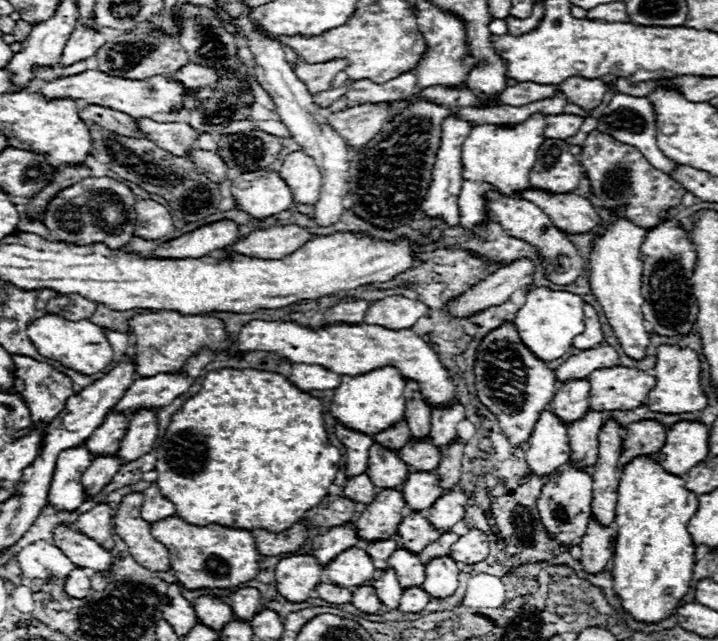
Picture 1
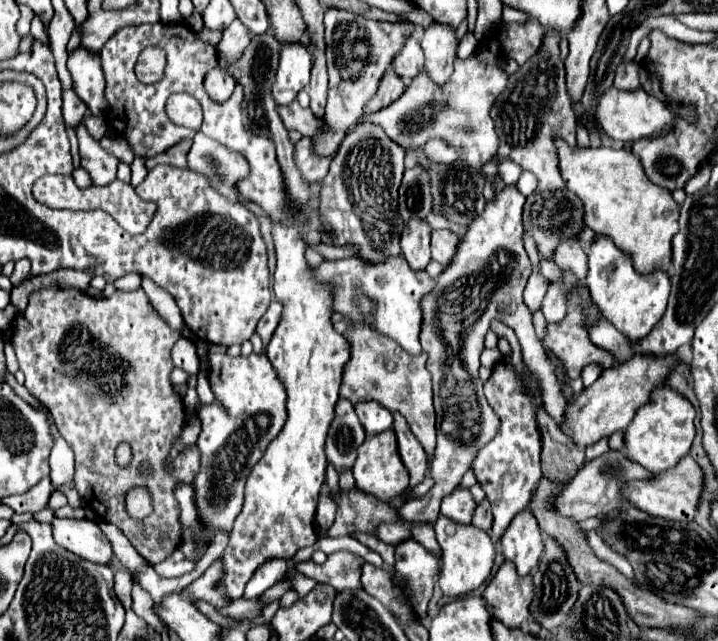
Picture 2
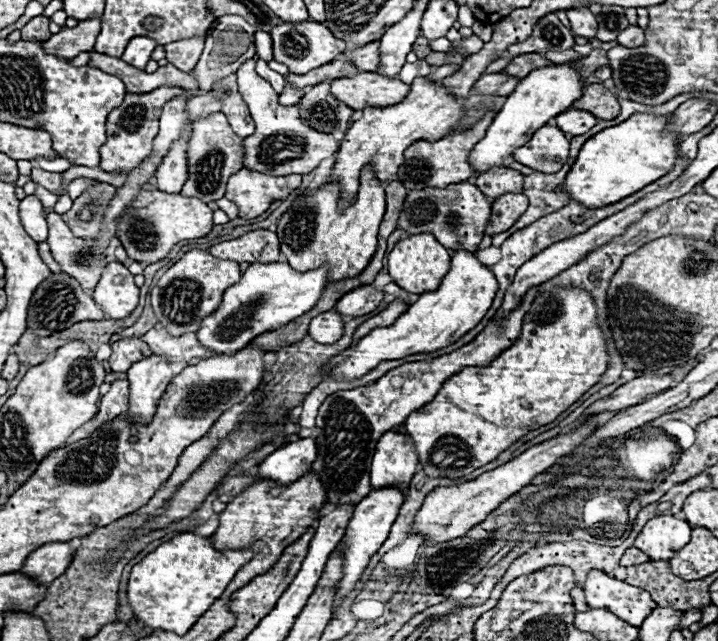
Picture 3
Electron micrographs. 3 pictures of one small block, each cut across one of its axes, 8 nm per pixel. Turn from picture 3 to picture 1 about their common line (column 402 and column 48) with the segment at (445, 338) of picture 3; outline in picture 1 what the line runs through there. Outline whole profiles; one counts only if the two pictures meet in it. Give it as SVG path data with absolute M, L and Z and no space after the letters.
M44 314L28 324L28 336L30 340L34 340L34 346L42 356L58 360L66 368L72 368L86 376L104 370L112 362L112 346L106 340L104 330L90 320L72 322L58 314Z

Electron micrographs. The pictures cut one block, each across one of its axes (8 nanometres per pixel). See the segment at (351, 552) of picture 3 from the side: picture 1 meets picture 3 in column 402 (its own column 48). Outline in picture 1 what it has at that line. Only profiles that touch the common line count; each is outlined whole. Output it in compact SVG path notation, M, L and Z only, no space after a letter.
M86 444L60 452L52 478L52 488L48 492L48 504L58 504L58 508L74 510L84 502L82 472L90 466L90 460L92 454Z

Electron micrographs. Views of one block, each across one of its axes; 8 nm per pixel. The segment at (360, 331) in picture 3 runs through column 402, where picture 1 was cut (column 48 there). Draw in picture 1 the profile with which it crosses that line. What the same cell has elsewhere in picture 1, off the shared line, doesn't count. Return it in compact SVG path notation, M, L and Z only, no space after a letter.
M66 294L66 296L56 296L48 300L46 312L60 312L60 316L66 316L68 320L82 320L90 318L96 310L96 304L78 296L78 294Z

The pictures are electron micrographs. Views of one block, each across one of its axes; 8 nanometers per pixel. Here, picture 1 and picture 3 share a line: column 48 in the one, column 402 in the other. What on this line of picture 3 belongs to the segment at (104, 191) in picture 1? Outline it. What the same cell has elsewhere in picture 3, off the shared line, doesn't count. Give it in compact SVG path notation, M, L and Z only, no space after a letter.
M458 182L446 188L410 190L398 216L398 228L408 232L410 236L420 232L432 232L432 236L448 250L466 248L468 252L476 252L484 236L488 216L490 202L486 200L486 196L474 184Z

